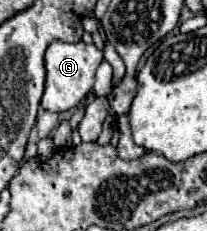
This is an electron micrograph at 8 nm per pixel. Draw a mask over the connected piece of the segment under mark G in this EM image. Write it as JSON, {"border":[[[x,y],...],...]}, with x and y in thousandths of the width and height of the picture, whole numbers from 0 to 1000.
{"border":[[[251,182],[222,216],[213,260],[222,260],[222,390],[203,416],[203,468],[242,485],[319,485],[406,450],[415,424],[444,407],[464,338],[454,320],[464,294],[493,277],[502,242],[493,216],[464,208],[464,190]]]}

